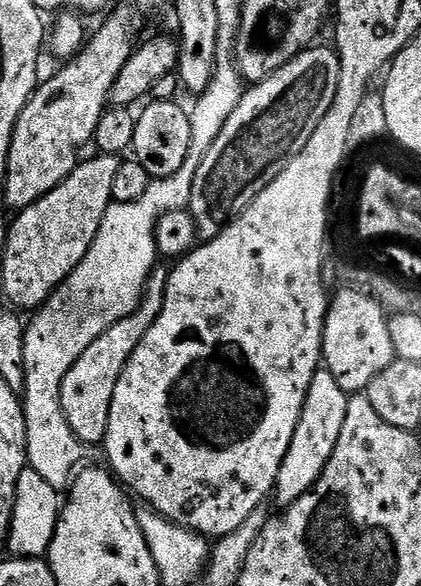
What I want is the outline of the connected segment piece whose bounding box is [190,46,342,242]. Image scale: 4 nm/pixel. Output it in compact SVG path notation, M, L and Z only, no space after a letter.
M313 46L291 60L273 76L260 84L253 84L238 102L234 114L226 122L222 134L210 146L198 174L190 211L196 223L196 234L201 241L215 238L227 224L237 220L248 209L250 202L286 170L286 166L304 149L306 142L318 130L318 122L326 118L342 74L340 56L335 47Z

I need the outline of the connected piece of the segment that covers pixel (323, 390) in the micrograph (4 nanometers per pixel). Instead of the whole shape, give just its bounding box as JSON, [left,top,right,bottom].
[274,370,349,506]

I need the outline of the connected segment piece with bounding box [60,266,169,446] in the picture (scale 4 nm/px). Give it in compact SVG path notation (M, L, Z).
M157 266L144 284L144 298L140 305L126 318L114 322L110 330L106 330L92 343L90 350L74 362L70 374L60 381L60 405L66 414L66 422L70 422L70 430L85 446L103 445L106 430L110 422L110 402L114 402L114 386L118 386L118 378L122 378L122 370L128 359L138 350L142 338L146 338L146 330L158 322L158 314L162 314L164 291L168 285L169 269Z

